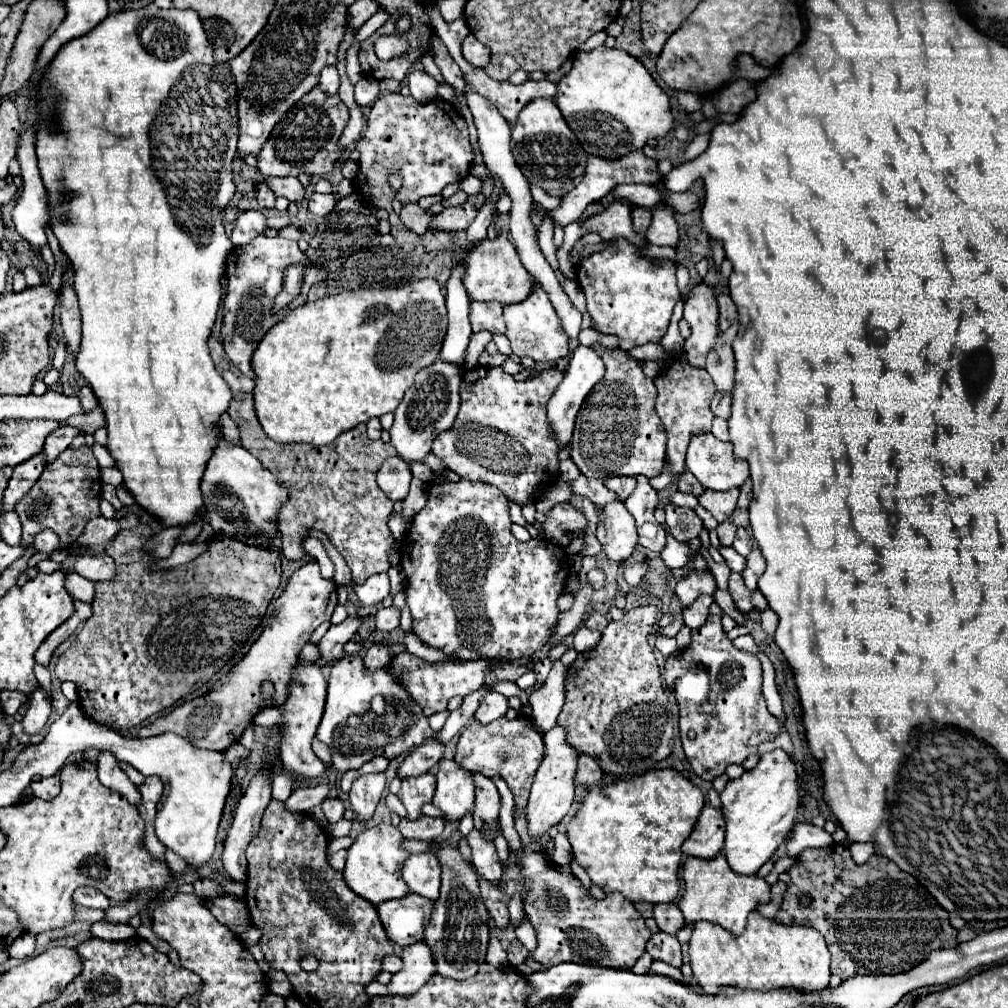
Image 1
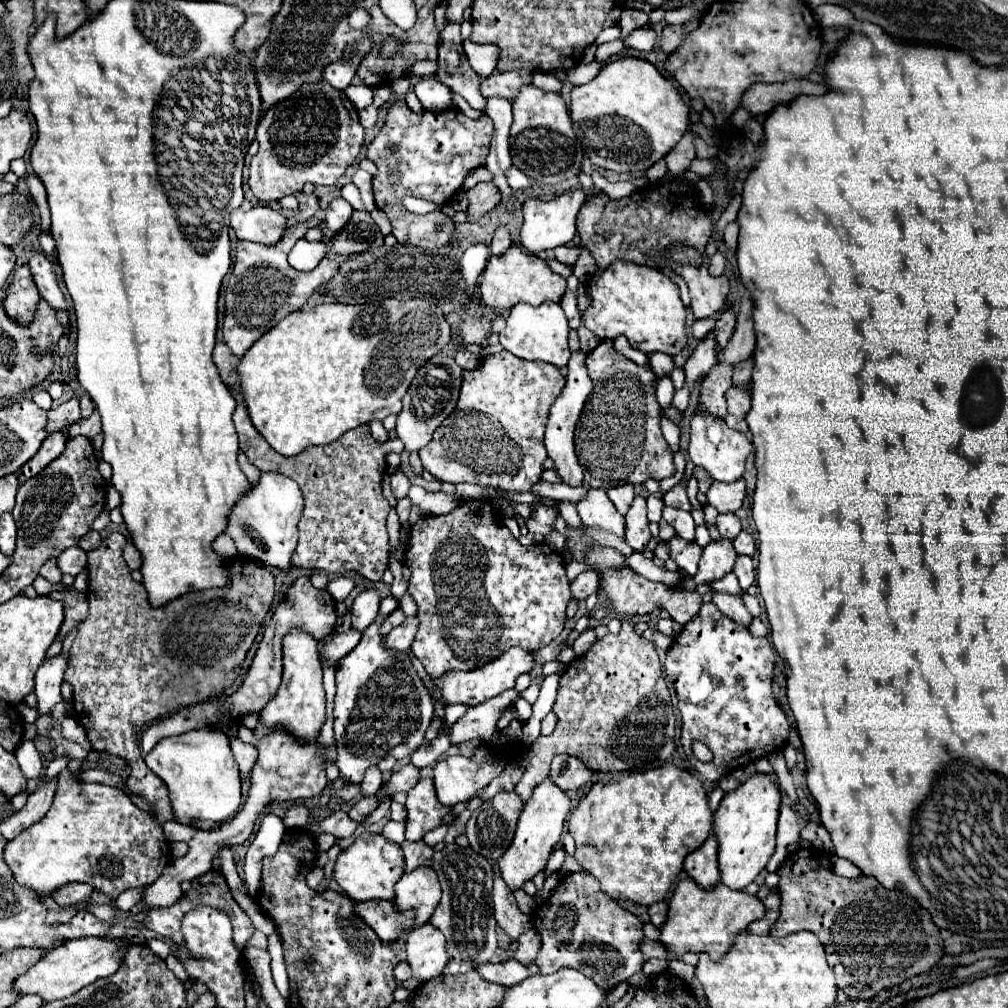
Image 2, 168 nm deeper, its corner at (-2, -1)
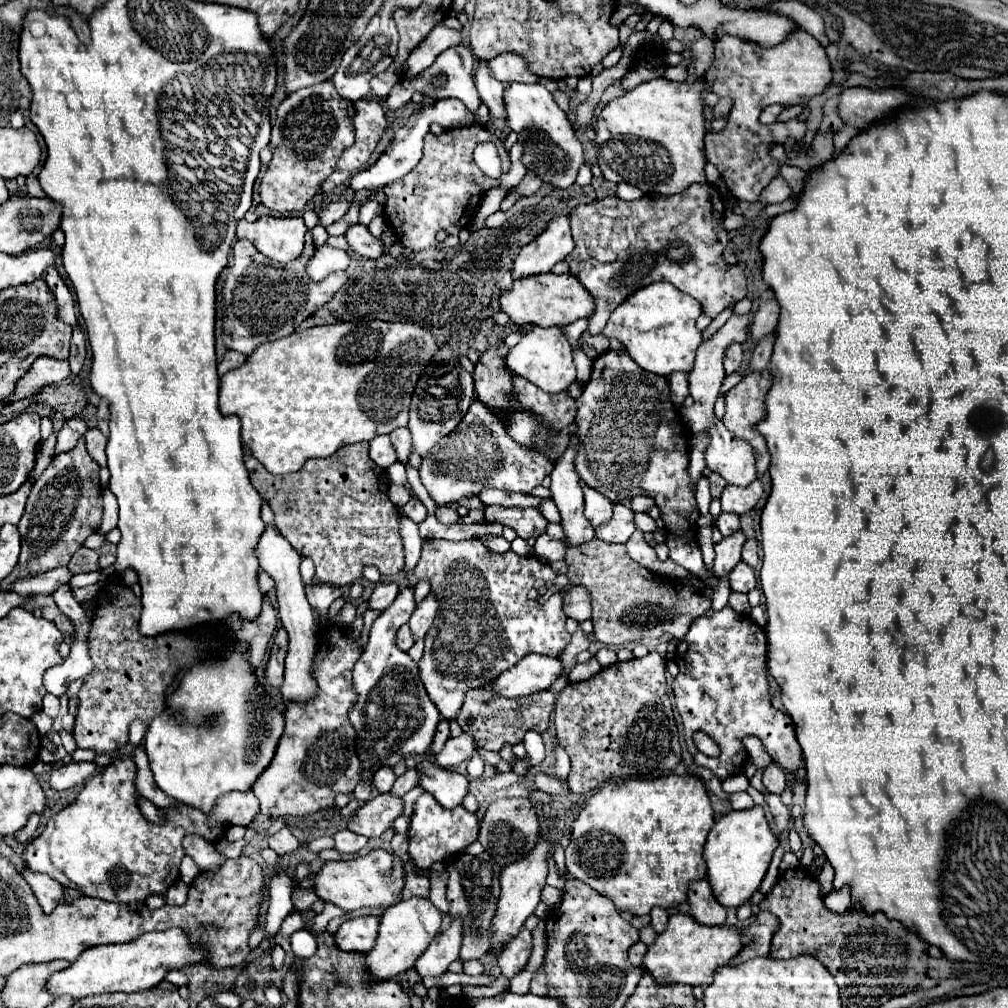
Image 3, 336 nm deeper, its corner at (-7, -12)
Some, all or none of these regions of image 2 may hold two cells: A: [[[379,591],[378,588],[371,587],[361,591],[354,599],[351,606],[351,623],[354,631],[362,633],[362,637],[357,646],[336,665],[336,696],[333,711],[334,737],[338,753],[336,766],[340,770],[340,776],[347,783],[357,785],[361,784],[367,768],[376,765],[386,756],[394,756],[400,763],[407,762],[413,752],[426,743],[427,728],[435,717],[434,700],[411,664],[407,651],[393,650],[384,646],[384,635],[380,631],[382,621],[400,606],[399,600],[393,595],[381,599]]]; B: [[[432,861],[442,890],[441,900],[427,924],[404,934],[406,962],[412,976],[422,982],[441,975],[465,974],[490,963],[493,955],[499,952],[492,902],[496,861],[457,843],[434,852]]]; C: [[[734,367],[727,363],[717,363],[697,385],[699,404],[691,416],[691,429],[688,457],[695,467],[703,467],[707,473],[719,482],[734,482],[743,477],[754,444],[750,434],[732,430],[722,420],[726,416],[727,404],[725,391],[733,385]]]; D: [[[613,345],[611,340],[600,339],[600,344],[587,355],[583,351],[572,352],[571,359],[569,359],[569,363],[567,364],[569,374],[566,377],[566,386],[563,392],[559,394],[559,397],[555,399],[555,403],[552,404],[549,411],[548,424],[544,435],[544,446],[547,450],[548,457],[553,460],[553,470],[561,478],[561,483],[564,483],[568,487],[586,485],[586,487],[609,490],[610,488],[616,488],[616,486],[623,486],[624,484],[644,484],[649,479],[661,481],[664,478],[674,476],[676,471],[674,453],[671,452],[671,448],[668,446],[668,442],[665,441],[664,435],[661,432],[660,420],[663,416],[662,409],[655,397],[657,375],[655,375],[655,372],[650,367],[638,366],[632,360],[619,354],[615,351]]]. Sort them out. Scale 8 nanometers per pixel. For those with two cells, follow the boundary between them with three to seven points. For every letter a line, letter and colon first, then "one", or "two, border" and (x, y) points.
A: two, border (381, 599), (375, 618), (361, 632)
B: two, border (428, 922), (445, 939), (448, 958), (442, 970), (443, 974)
C: two, border (698, 404), (710, 413), (721, 419)
D: two, border (586, 355), (584, 363), (592, 387), (573, 435), (574, 451), (584, 484)

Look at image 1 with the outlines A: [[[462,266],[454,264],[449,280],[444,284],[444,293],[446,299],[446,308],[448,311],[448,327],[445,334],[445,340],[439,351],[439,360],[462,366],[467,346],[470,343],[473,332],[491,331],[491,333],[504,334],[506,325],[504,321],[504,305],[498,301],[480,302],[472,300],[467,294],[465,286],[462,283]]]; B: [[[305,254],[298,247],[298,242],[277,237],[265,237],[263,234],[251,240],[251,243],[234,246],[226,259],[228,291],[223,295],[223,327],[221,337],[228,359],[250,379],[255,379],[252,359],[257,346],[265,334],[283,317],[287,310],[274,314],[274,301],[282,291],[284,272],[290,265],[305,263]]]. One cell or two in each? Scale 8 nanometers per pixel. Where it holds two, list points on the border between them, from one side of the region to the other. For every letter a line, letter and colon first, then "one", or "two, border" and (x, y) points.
A: two, border (472, 300), (469, 304), (468, 318), (469, 324), (474, 331)
B: one

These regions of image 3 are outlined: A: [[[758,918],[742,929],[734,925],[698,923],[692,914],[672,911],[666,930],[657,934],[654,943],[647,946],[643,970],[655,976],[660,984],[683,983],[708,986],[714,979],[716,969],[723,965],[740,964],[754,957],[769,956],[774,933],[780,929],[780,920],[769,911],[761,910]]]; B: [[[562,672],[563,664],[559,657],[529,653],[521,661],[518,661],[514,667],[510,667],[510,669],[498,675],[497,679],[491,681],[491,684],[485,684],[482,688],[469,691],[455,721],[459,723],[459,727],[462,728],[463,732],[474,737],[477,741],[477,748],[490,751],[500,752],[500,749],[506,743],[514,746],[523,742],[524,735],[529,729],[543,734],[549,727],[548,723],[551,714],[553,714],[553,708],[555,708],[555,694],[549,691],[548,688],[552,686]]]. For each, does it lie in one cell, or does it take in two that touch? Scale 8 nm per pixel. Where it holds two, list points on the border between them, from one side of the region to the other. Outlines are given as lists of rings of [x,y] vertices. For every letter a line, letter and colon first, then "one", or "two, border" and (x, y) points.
A: two, border (744, 929), (744, 945), (730, 962)
B: two, border (491, 684), (489, 690), (494, 695), (507, 698), (525, 696), (539, 690), (547, 690)

